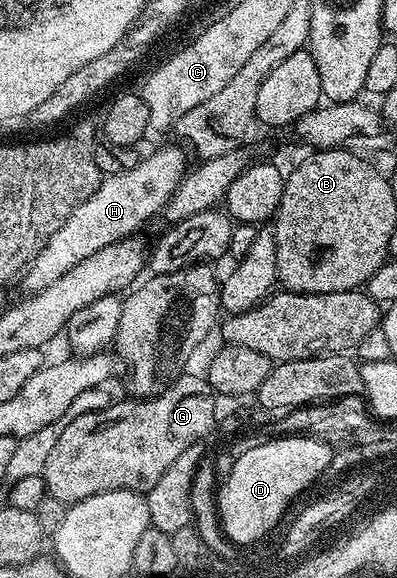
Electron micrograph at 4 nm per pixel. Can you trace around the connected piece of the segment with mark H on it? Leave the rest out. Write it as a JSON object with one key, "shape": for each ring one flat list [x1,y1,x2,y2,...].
{"shape":[[164,146,154,151,149,158,148,155,141,157,140,163,134,168,109,173,101,181,94,196,82,200,82,204,78,204,78,208,66,216,48,243,28,263,22,274,27,293,34,295,42,288,54,284,54,280,66,276,74,264,82,264,86,256,94,256,94,252,110,244,133,237,143,222,150,221,155,214,157,217,186,173,184,154,179,150,181,147,176,146]]}

